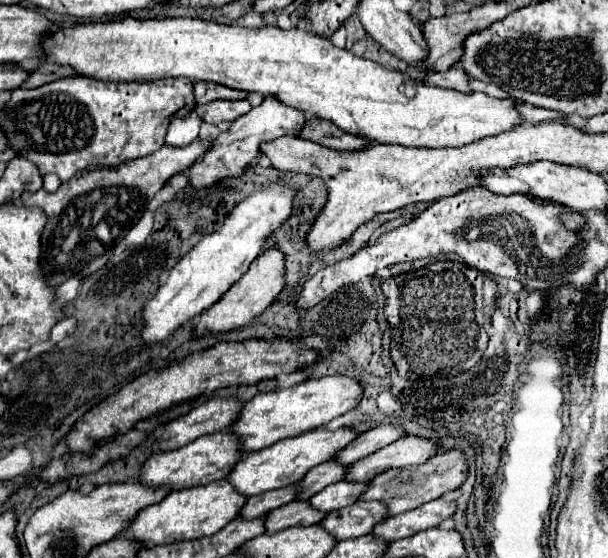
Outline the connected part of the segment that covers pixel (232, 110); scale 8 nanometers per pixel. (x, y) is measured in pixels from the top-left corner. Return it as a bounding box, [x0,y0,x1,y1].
[196,100,250,126]

